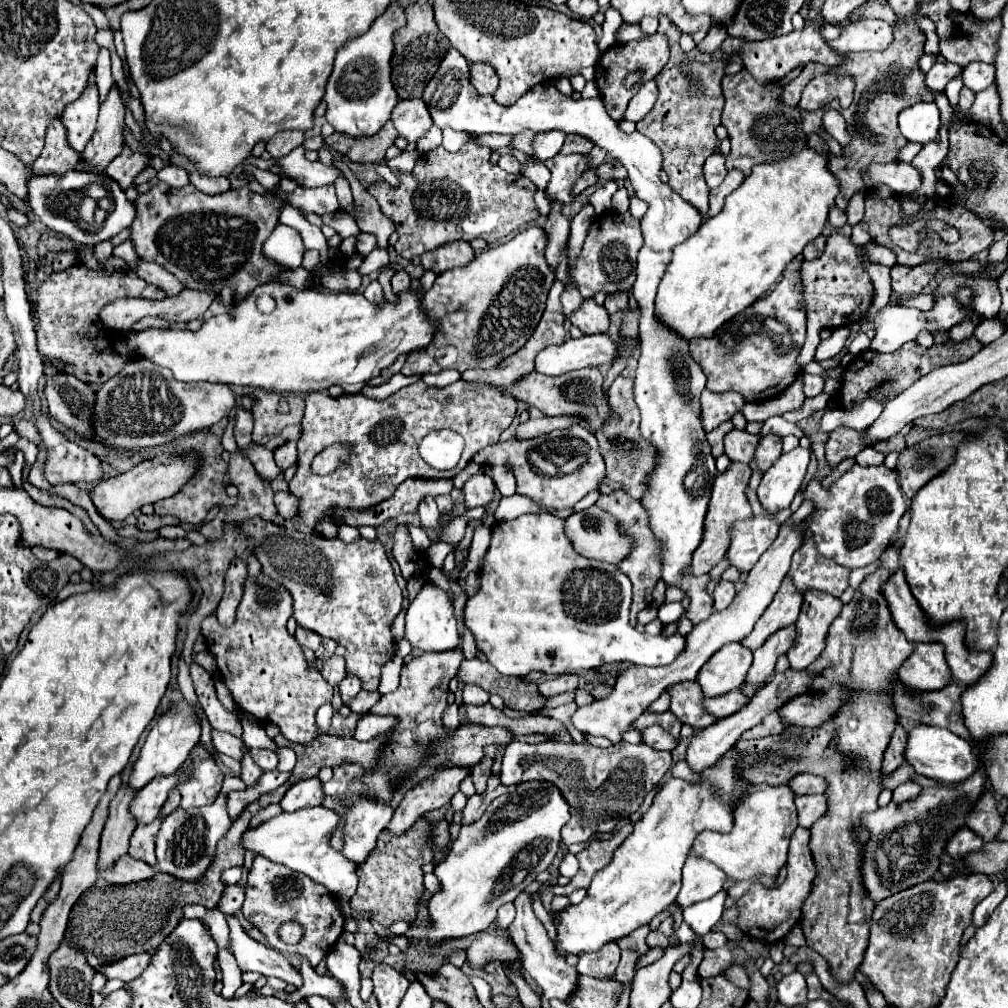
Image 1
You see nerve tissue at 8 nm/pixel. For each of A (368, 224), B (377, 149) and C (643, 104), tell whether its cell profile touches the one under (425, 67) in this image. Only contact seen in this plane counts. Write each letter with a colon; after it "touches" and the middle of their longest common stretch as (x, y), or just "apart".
A: apart
B: apart
C: apart

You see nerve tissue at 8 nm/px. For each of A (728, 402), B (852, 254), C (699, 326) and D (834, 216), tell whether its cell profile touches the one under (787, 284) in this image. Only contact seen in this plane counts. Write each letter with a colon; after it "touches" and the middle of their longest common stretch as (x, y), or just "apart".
A: touches (728, 391)
B: touches (805, 313)
C: touches (750, 305)
D: apart

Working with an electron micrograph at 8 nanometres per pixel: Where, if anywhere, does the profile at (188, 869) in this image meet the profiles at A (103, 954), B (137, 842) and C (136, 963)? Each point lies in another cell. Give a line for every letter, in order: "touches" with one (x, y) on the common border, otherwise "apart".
A: touches (206, 867)
B: touches (154, 842)
C: apart

